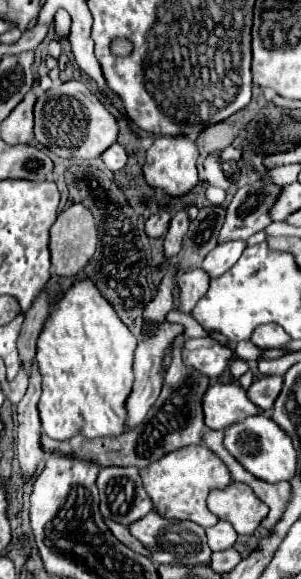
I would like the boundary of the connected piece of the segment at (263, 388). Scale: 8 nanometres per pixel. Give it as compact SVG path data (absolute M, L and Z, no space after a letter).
M261 377L249 387L247 395L259 409L271 411L281 389L283 389L283 377Z

